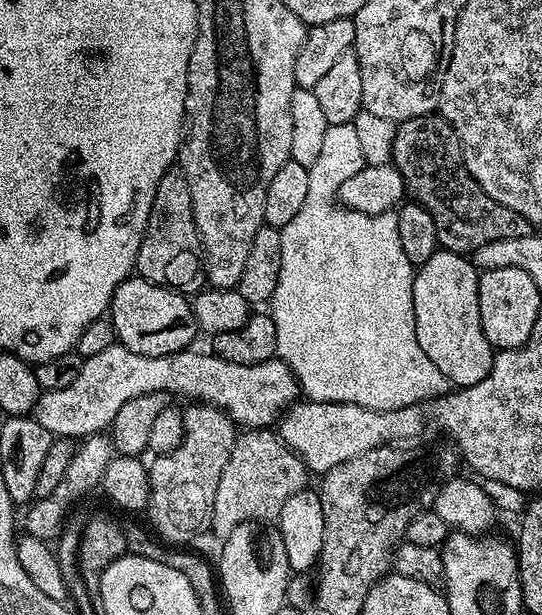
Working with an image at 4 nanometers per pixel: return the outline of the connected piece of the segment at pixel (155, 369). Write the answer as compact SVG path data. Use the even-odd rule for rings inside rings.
M121 346L104 349L97 353L97 357L84 359L81 373L77 373L77 381L68 385L66 389L53 389L40 394L35 403L33 418L45 425L53 437L86 437L106 432L111 426L113 417L121 410L125 401L133 401L135 397L145 397L145 393L166 393L168 397L180 395L186 401L209 403L221 409L229 416L232 423L243 429L270 428L278 424L282 414L300 398L299 384L295 375L285 365L282 359L276 357L269 361L261 361L257 365L233 365L233 361L225 361L220 355L206 353L202 355L196 349L178 351L172 355L161 357L145 357L141 353L133 353Z

